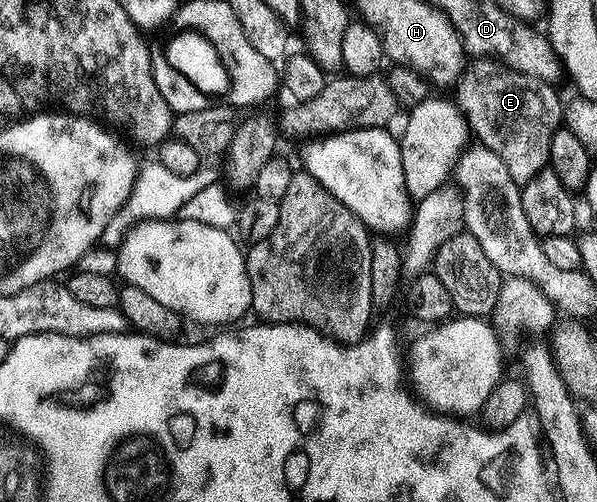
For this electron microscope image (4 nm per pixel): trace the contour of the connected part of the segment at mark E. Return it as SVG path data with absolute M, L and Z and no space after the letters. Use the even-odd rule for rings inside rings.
M478 57L469 62L454 87L458 89L456 106L469 124L469 130L475 136L478 134L479 144L504 161L518 184L532 181L532 177L543 171L550 162L552 129L559 126L564 112L554 89L547 90L550 92L542 96L543 88L537 79L489 57Z

